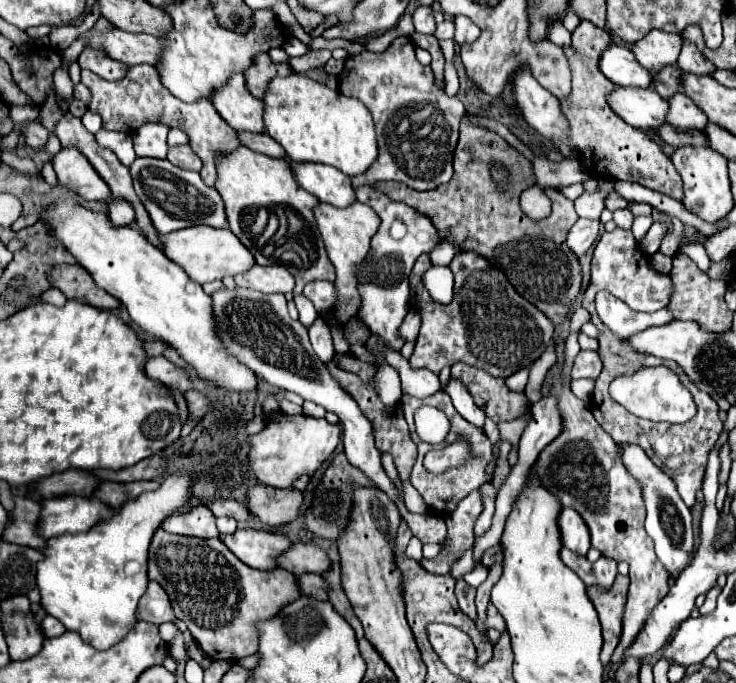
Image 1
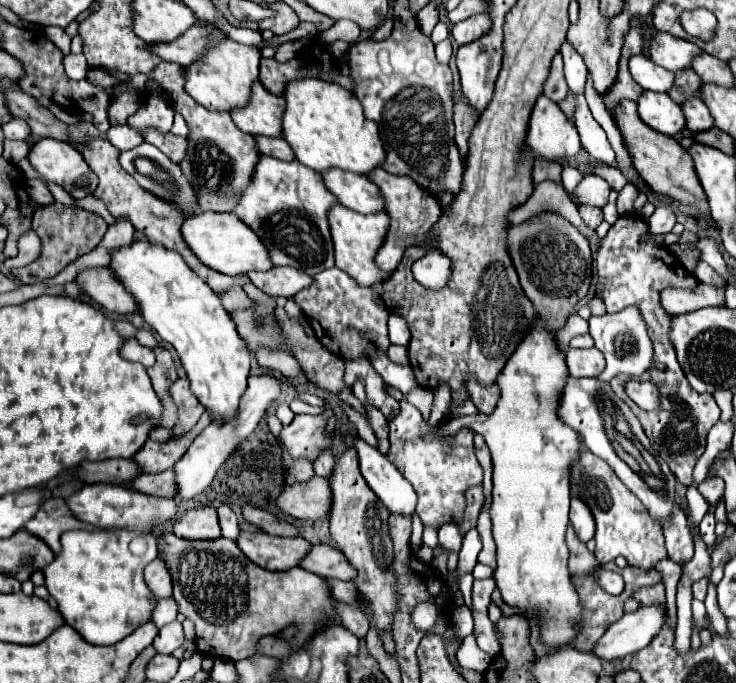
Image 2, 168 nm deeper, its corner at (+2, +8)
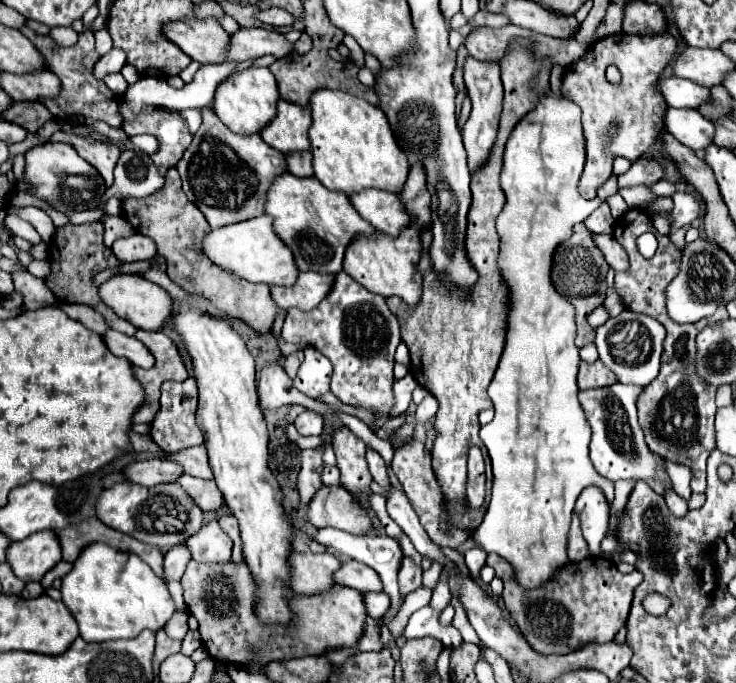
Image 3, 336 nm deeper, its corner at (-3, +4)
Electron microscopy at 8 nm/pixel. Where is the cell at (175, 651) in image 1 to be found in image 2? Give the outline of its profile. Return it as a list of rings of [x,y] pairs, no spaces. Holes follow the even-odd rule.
[[[160,557],[154,559],[144,569],[144,581],[146,581],[148,589],[152,591],[156,603],[162,601],[162,599],[172,597],[172,579],[170,579],[170,573],[168,573],[168,569],[166,569],[166,565]]]

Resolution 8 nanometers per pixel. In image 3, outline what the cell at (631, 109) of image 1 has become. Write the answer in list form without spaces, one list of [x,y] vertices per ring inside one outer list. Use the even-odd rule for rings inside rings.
[[[669,107],[665,113],[667,131],[679,139],[689,149],[705,149],[713,143],[715,123],[705,119],[697,109],[673,109]]]

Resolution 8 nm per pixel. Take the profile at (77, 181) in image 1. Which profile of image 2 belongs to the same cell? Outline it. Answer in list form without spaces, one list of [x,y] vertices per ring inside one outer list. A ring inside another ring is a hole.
[[[40,139],[28,153],[34,169],[52,183],[58,183],[74,199],[92,195],[98,187],[96,173],[70,143],[58,139]]]

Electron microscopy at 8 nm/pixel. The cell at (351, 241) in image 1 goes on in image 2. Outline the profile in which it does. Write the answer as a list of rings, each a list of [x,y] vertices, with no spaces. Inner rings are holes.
[[[336,203],[328,211],[328,221],[330,221],[330,231],[332,231],[332,241],[334,241],[334,255],[336,255],[336,267],[346,271],[358,285],[370,287],[374,283],[384,281],[384,273],[376,267],[374,255],[378,247],[382,245],[382,239],[388,231],[388,215],[386,211],[378,211],[372,215],[364,215],[352,209],[346,209],[344,205]]]

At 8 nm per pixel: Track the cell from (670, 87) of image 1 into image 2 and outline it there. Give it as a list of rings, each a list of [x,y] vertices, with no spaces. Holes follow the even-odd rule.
[[[684,69],[684,71],[678,71],[676,73],[676,79],[674,79],[674,85],[670,87],[668,95],[680,105],[682,101],[686,101],[688,97],[692,95],[698,95],[700,91],[700,83],[702,79],[692,71],[692,69]]]

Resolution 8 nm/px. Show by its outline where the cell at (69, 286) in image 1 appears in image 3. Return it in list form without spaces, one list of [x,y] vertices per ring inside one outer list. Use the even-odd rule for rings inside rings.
[[[115,275],[99,287],[101,299],[121,317],[143,331],[161,331],[173,313],[173,299],[165,289],[139,275]]]

